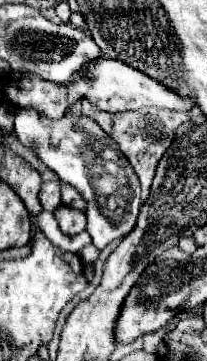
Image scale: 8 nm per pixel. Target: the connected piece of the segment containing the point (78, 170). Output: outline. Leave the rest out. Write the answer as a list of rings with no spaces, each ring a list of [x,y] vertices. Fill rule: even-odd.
[[[34,110],[16,112],[16,136],[26,148],[34,148],[40,160],[56,172],[56,176],[74,186],[88,202],[86,208],[86,232],[96,248],[106,248],[112,240],[124,238],[136,226],[140,212],[140,180],[118,150],[118,144],[90,118],[66,114],[60,120],[38,116]],[[110,154],[120,154],[120,166],[110,162]]]

